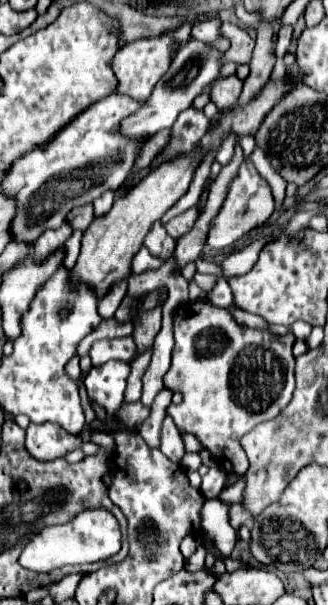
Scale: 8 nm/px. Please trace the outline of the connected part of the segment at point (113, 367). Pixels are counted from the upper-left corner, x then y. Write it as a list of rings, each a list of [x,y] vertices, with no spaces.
[[[113,360],[91,368],[89,376],[85,378],[85,388],[89,398],[101,404],[107,410],[107,418],[113,422],[117,408],[123,404],[123,392],[129,372],[131,372],[129,364]]]

